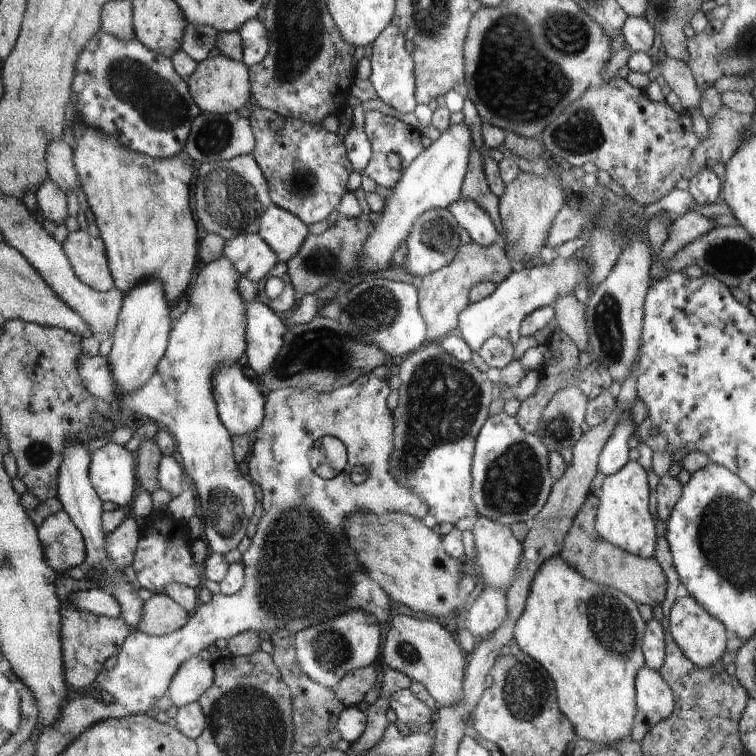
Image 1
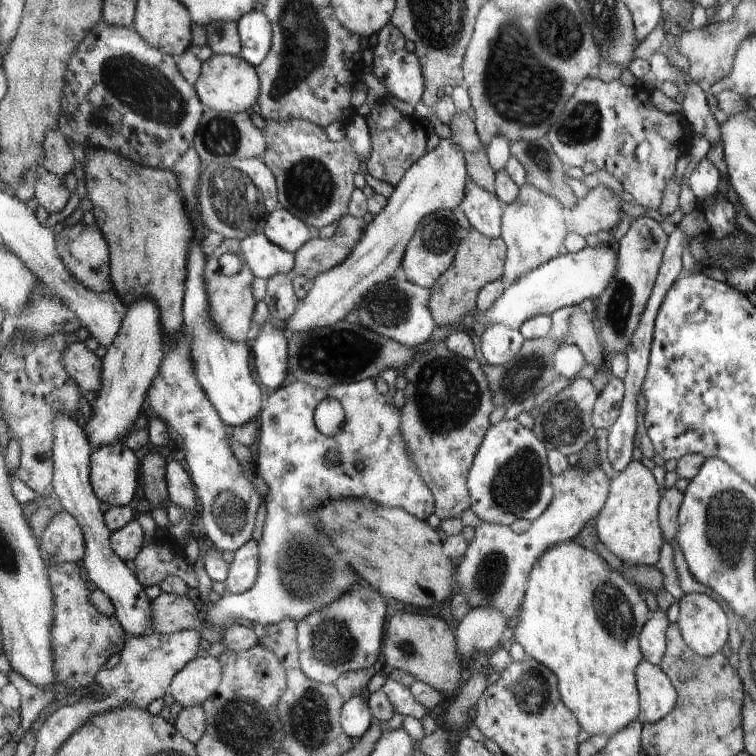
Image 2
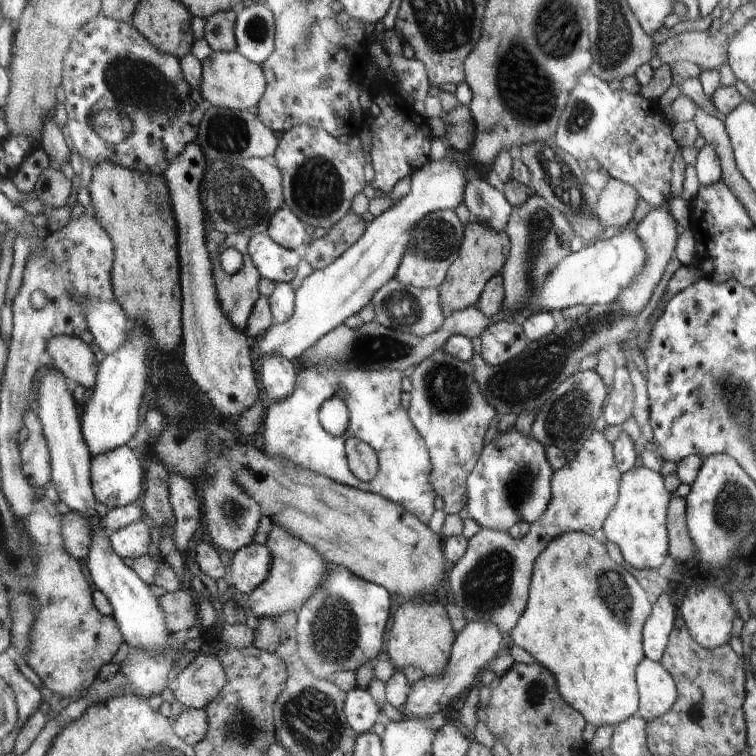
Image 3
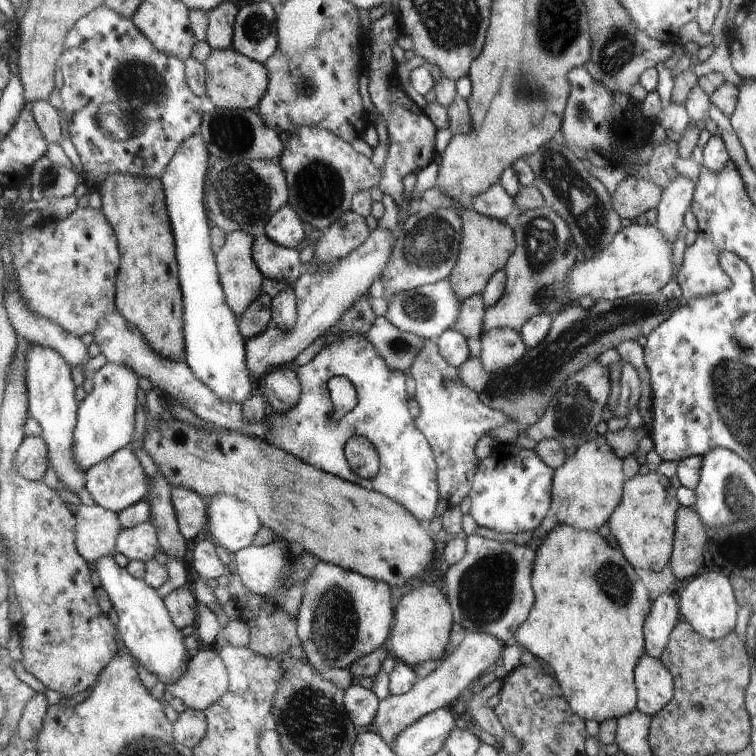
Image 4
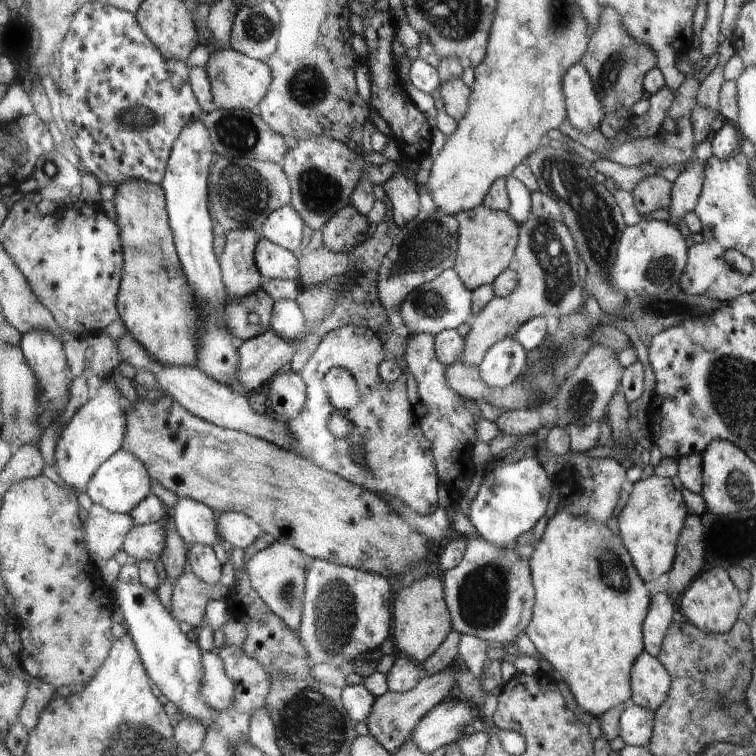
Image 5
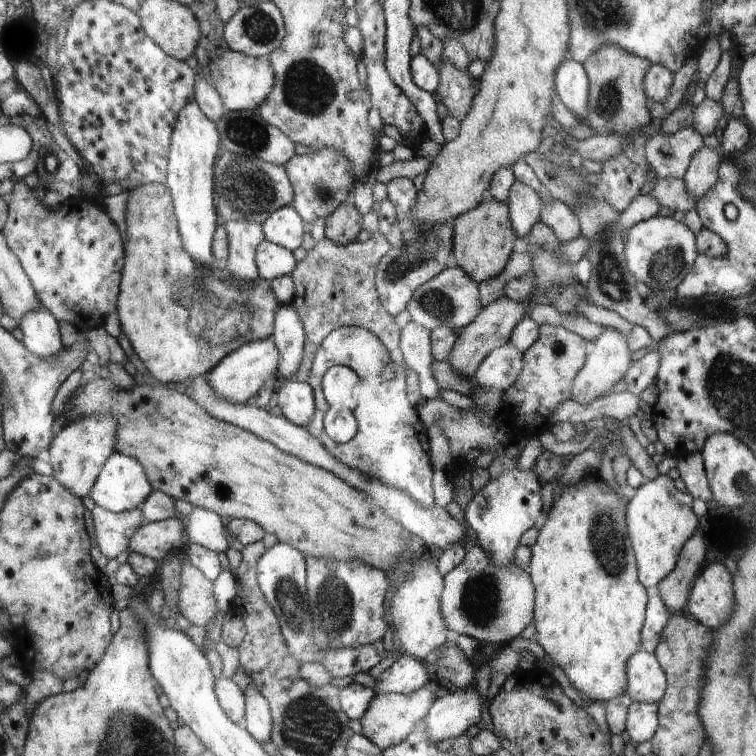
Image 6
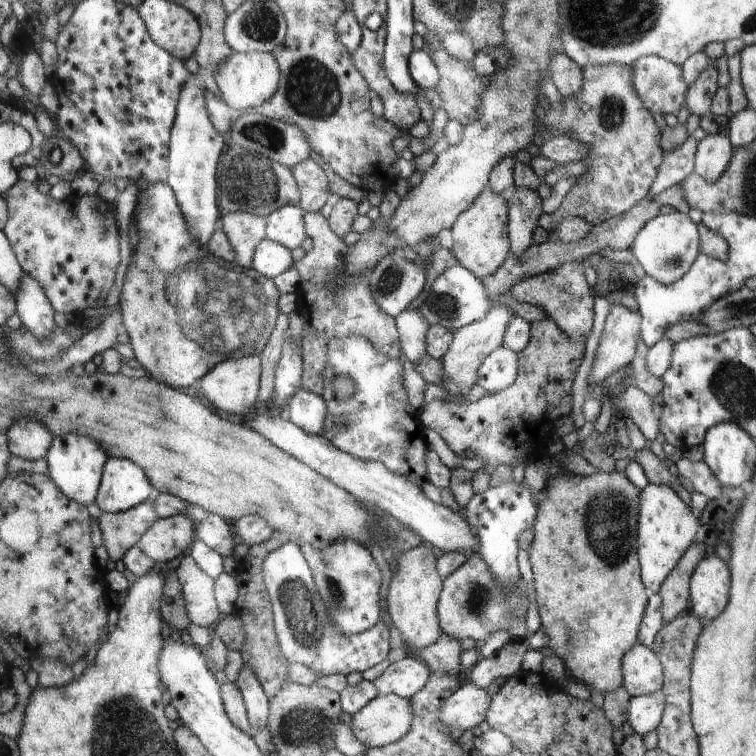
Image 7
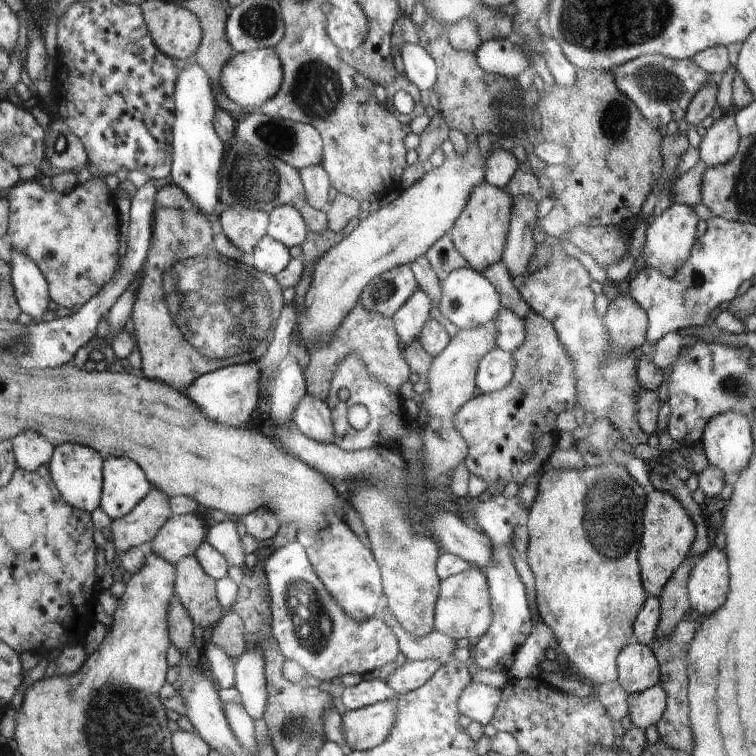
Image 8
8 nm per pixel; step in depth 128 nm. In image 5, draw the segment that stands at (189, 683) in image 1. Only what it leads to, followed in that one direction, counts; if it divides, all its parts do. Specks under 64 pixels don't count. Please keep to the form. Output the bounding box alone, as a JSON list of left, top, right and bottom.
[203,650,234,712]

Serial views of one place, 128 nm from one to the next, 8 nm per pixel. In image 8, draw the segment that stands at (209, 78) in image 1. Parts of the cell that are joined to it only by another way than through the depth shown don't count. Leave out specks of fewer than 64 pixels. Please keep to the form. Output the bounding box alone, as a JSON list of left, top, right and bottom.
[223,47,283,110]

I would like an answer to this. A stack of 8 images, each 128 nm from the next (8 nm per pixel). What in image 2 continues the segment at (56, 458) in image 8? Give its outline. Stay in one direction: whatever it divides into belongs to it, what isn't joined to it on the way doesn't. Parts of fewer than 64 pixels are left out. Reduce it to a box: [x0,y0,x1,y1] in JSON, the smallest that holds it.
[84,298,165,447]

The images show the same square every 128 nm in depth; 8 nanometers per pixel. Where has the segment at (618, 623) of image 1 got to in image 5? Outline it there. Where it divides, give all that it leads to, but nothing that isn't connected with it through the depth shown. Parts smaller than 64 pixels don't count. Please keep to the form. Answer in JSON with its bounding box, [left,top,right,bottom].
[526,509,650,718]

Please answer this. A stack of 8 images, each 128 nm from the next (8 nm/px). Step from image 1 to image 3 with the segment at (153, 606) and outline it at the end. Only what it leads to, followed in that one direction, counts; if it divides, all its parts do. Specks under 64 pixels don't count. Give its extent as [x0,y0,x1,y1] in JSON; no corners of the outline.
[160,588,198,634]

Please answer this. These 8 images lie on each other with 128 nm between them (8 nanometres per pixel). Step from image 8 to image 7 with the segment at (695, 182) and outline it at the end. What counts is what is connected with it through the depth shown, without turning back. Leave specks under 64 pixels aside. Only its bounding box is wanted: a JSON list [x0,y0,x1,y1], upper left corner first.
[482,184,690,305]

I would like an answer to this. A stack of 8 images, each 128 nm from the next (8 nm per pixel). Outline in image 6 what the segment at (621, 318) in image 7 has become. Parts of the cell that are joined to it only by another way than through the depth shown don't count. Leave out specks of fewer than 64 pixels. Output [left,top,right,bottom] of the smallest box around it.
[571,326,634,404]

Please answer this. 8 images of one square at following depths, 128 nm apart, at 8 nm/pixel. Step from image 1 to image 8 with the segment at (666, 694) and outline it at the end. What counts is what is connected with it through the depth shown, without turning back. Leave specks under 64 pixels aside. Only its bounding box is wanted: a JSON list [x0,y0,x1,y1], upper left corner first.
[617,639,660,694]

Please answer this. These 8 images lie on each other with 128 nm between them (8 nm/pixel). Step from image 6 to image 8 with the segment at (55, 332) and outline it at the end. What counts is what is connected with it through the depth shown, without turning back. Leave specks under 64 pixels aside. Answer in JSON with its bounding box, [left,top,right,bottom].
[11,248,50,322]

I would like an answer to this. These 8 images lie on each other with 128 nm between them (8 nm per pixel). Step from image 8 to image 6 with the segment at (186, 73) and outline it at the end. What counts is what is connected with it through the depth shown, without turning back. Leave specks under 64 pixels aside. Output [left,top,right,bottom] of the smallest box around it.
[165,100,221,266]

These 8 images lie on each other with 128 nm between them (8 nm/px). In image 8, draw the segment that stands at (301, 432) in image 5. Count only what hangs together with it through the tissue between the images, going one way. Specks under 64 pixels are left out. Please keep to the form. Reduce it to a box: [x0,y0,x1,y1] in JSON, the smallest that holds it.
[326,352,406,452]

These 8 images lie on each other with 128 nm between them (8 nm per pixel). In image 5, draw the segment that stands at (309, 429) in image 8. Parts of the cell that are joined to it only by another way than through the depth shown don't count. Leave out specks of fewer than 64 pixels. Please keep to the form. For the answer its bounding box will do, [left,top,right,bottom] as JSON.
[267,370,307,420]

